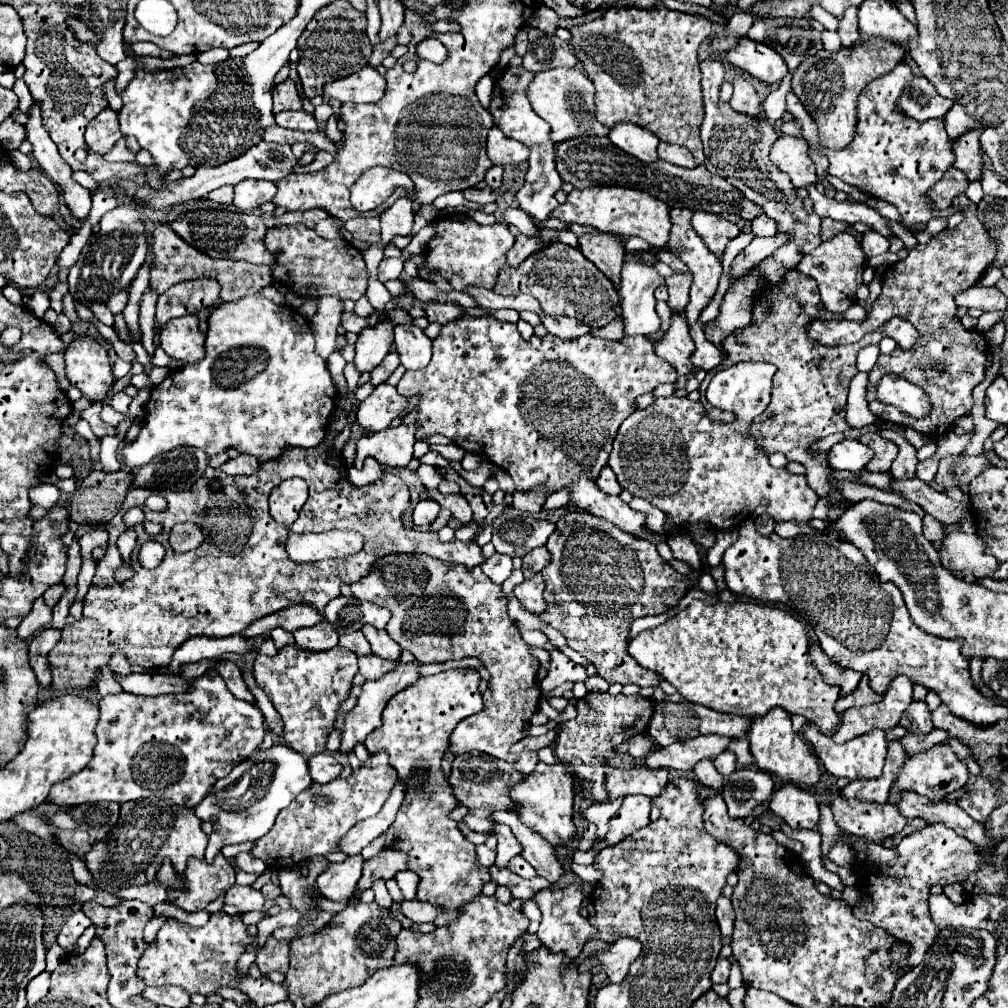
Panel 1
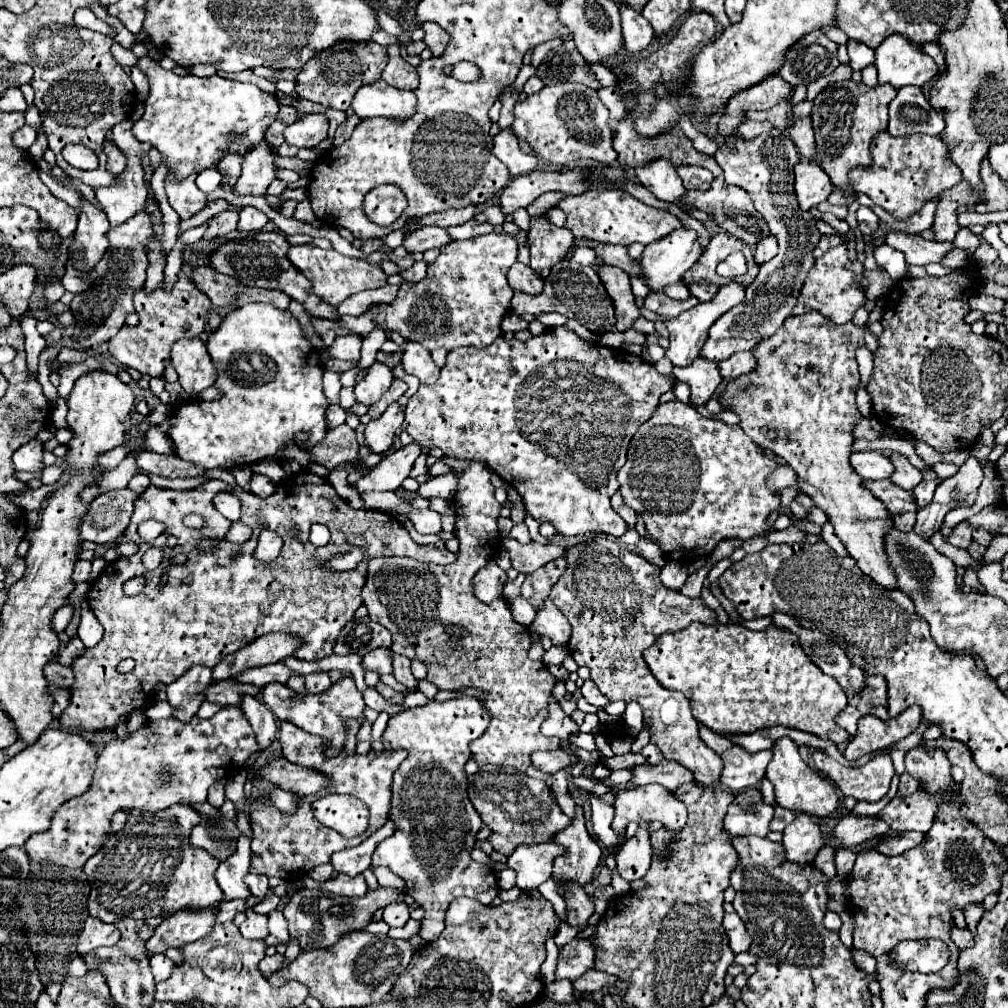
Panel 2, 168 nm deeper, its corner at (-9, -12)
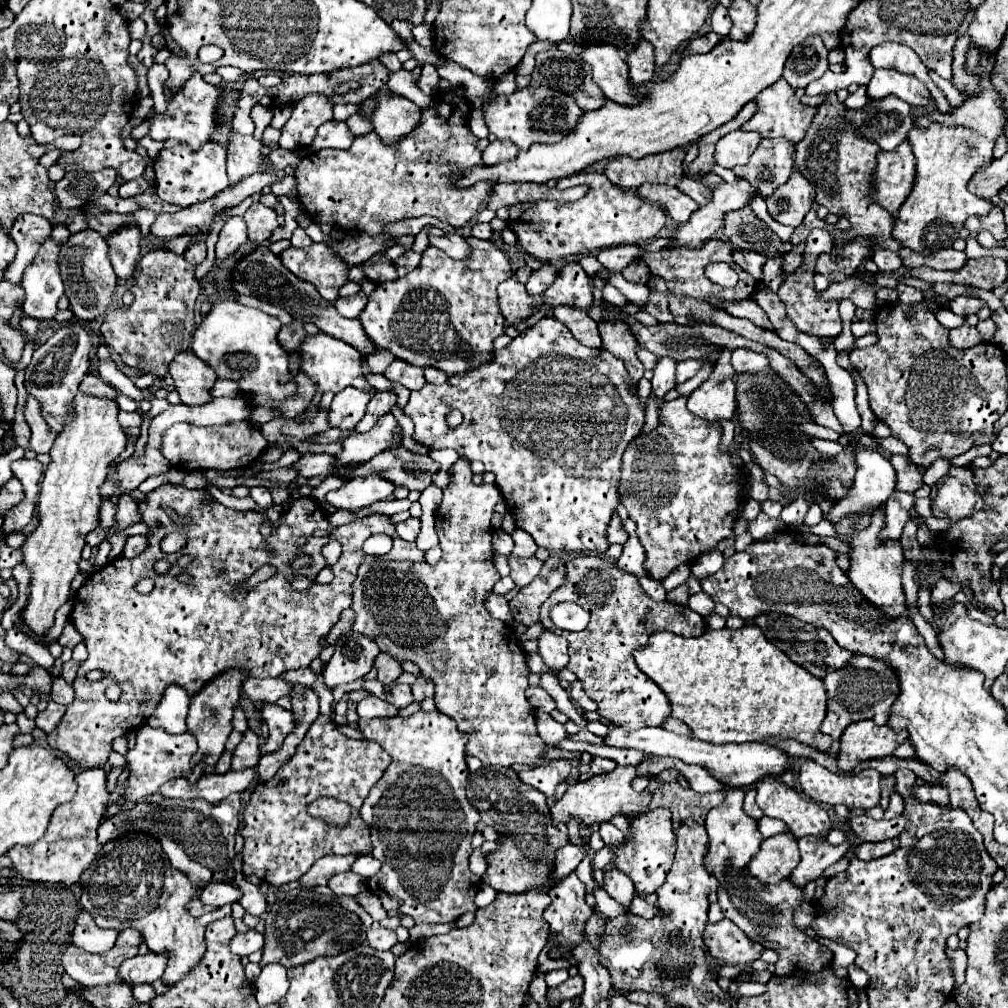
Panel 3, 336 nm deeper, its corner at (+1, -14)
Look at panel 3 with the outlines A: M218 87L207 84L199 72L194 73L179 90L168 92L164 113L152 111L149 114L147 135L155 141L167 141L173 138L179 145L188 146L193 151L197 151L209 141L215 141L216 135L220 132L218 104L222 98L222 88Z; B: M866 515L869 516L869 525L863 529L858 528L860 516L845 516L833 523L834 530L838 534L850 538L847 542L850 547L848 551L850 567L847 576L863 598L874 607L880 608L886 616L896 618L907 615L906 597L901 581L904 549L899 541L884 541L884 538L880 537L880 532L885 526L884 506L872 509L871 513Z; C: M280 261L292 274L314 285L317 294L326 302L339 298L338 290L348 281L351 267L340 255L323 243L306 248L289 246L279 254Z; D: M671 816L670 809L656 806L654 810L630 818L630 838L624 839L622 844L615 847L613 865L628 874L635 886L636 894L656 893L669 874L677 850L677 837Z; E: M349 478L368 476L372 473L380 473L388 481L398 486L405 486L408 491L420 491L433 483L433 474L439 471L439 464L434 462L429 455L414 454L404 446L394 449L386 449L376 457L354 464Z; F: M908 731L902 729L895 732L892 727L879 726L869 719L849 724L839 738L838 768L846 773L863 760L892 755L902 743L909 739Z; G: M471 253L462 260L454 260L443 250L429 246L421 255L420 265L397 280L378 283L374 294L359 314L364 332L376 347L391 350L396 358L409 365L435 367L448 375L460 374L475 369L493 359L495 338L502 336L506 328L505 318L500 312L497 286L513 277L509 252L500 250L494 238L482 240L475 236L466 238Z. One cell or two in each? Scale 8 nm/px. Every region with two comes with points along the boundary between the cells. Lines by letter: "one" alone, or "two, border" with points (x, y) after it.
A: one
B: one
C: one
D: one
E: one
F: one
G: one

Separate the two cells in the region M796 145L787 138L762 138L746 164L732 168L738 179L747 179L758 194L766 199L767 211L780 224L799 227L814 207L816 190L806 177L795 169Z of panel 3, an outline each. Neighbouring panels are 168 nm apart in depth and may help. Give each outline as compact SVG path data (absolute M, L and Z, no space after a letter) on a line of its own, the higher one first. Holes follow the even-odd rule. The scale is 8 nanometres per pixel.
M762 138L748 162L731 170L738 179L747 179L767 199L796 170L795 151L796 145L787 138Z
M795 170L791 172L788 181L773 191L765 202L768 213L776 222L796 228L814 207L815 197L814 185L802 173Z

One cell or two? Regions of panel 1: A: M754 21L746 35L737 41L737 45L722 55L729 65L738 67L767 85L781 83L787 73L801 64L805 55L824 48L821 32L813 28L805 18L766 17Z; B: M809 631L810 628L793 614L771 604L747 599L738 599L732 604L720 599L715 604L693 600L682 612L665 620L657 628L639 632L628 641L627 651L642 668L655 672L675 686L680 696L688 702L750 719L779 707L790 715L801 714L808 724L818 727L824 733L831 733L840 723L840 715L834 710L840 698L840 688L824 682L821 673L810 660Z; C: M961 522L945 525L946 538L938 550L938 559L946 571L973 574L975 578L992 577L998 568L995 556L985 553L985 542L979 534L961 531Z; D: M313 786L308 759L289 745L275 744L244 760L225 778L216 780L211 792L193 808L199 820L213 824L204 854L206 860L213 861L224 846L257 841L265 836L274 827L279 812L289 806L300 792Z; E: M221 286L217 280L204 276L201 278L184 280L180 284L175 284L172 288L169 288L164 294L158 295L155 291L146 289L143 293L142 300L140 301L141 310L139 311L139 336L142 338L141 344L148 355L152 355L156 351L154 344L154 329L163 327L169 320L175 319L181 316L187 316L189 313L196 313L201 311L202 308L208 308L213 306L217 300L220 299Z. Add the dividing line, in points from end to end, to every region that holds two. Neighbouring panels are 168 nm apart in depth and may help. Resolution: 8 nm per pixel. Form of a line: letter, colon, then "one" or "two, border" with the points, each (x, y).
A: two, border (745, 36), (772, 47), (785, 62), (789, 71)
B: one
C: one
D: one
E: two, border (159, 295), (155, 303), (155, 327)

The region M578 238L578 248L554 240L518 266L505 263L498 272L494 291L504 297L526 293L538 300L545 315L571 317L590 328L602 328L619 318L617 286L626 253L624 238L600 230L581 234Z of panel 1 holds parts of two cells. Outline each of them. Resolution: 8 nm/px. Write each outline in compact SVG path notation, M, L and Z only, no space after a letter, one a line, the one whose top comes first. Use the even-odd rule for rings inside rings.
M587 232L578 237L578 250L616 286L620 285L626 253L622 236L614 232Z
M557 240L525 258L518 266L511 267L505 263L498 272L494 291L504 297L526 293L538 300L545 315L571 317L590 328L602 328L619 318L620 297L617 286L587 260L578 248Z

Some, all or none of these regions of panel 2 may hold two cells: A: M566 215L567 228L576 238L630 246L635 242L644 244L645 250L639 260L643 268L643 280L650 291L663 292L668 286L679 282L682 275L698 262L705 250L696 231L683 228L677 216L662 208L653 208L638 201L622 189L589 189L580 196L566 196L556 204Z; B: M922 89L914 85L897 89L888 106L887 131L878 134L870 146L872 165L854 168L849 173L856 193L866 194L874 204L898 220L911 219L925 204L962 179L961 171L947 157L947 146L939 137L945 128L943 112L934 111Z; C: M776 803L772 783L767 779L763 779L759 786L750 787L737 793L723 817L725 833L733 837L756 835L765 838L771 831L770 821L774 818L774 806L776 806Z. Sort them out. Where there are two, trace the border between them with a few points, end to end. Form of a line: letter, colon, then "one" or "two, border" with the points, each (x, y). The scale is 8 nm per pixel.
A: two, border (682, 227), (677, 227), (660, 239), (655, 239), (645, 245)
B: two, border (887, 131), (892, 136), (912, 133), (938, 136)
C: two, border (758, 786), (761, 799), (773, 807)

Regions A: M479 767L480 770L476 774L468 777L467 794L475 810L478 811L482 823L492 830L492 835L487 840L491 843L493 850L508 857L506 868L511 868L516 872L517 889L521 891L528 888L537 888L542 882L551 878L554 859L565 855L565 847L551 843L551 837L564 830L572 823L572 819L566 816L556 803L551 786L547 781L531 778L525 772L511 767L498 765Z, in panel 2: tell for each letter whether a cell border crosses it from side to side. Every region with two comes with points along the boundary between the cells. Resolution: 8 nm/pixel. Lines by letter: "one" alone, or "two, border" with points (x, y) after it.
A: two, border (550, 842), (519, 845), (508, 857)

